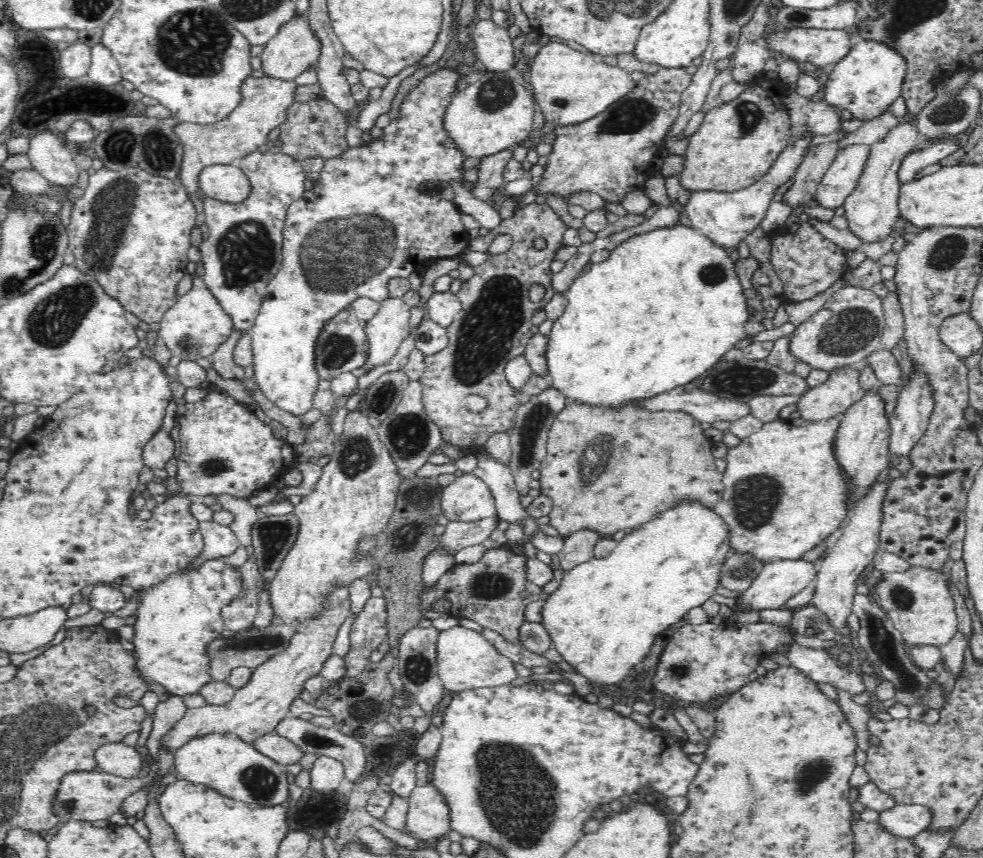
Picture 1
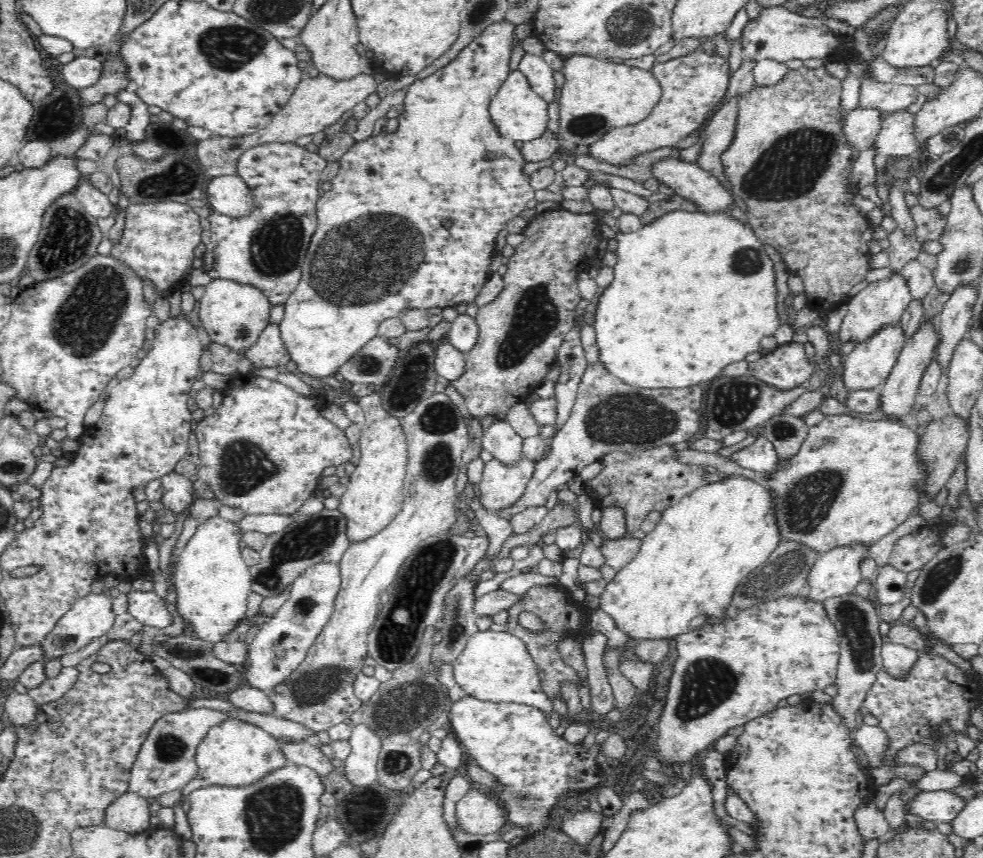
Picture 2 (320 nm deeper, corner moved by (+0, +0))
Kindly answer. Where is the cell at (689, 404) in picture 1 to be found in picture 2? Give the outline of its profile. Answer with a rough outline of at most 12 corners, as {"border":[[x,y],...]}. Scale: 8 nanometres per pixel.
{"border":[[584,370],[566,422],[509,520],[606,451],[688,441],[700,385],[628,386]]}

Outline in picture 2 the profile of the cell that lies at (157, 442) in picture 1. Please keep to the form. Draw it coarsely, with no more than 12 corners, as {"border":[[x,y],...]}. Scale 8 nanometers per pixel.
{"border":[[174,468],[159,478],[162,506],[178,516],[196,496]]}

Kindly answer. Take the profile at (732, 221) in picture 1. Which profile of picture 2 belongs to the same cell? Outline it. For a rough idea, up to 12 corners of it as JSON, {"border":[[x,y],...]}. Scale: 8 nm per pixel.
{"border":[[664,158],[652,176],[706,215],[730,214],[732,194],[710,171]]}

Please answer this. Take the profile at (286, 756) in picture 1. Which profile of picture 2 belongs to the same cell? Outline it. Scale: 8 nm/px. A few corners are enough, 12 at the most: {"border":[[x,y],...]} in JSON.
{"border":[[304,741],[279,746],[289,764],[320,777],[333,770],[318,747]]}

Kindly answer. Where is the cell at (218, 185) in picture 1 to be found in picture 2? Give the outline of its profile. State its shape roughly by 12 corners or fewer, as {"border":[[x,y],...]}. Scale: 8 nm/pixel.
{"border":[[237,174],[211,177],[204,195],[225,218],[255,208]]}

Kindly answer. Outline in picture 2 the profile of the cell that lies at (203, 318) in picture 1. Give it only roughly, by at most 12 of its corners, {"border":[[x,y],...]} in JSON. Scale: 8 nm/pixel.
{"border":[[213,279],[191,316],[241,352],[269,325],[257,288]]}

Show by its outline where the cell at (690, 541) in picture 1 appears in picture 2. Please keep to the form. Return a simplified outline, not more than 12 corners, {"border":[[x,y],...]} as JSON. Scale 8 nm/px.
{"border":[[740,476],[643,533],[598,608],[631,644],[721,620],[781,541]]}

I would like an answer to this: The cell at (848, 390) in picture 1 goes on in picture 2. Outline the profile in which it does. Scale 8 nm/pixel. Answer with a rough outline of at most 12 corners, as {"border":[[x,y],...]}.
{"border":[[884,328],[842,358],[846,392],[871,390],[890,374],[906,340]]}

